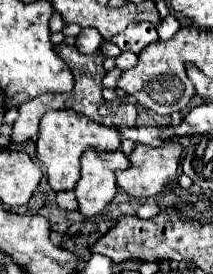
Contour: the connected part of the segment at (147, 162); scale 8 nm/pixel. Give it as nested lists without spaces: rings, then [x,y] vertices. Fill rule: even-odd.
[[[166,142],[160,148],[138,144],[128,156],[130,168],[116,174],[118,188],[136,200],[160,194],[178,176],[180,156],[180,142]]]

